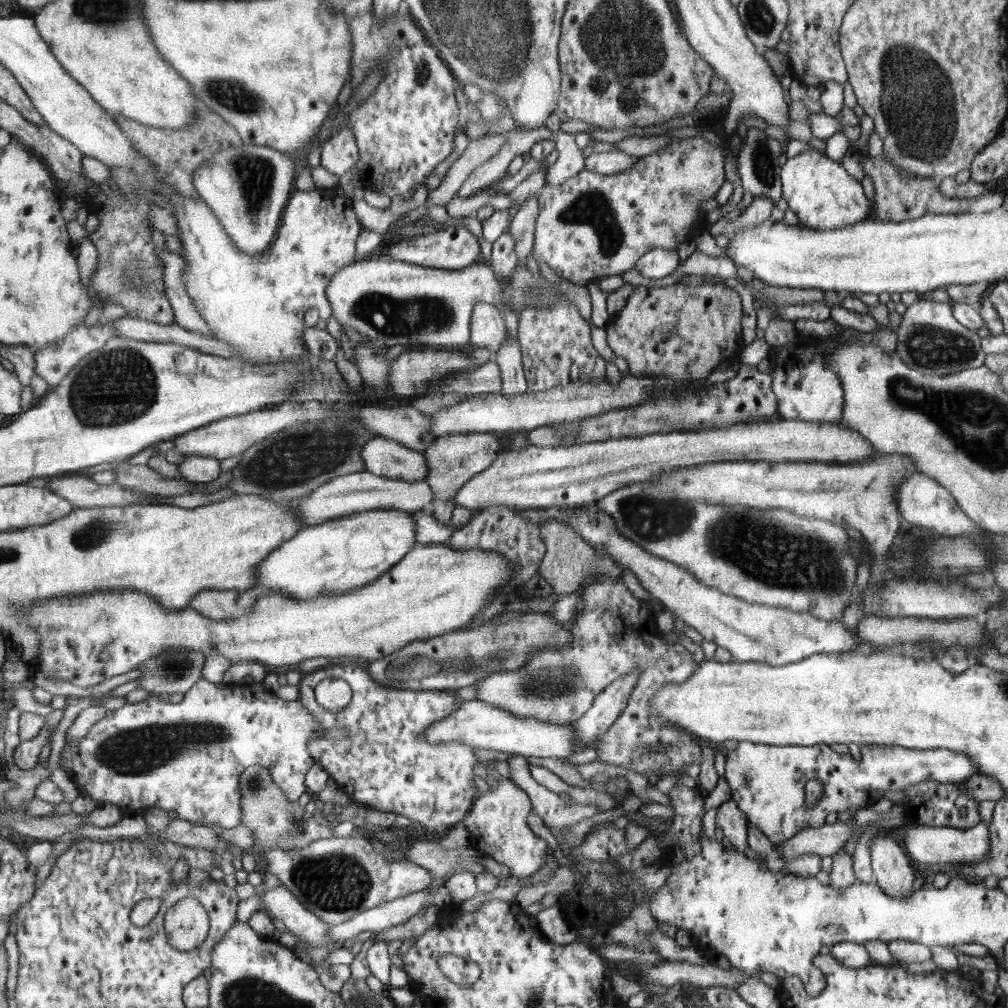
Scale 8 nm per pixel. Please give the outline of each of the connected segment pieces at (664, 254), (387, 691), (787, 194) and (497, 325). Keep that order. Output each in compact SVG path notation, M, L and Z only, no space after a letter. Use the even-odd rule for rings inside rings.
M655 248L637 260L635 269L646 278L664 278L681 264L678 251Z
M340 664L304 674L299 693L304 708L325 729L345 728L345 736L338 740L327 738L326 734L315 736L310 752L354 803L396 812L438 833L462 821L472 810L480 796L474 782L474 768L479 763L475 748L454 741L430 744L423 738L426 727L448 718L450 710L456 712L460 708L450 691L392 689L378 685L368 671L355 664ZM326 678L344 680L353 692L350 704L338 713L316 702L316 686Z
M807 149L790 158L780 170L783 198L798 216L799 225L816 231L838 230L870 220L873 202L867 200L862 184L816 149Z
M486 303L474 305L472 316L472 335L470 347L488 348L496 354L509 334L504 317L499 309Z

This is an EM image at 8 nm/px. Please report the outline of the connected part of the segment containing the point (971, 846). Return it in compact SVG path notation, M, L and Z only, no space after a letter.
M981 820L976 826L969 829L955 829L952 827L934 827L924 824L904 827L906 837L904 846L909 858L924 866L939 864L957 864L957 862L978 862L985 860L991 853L989 828Z

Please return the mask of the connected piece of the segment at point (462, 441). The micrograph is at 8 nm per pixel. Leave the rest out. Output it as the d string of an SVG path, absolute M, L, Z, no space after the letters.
M453 433L438 438L427 448L424 452L428 467L425 481L431 486L435 496L430 510L438 522L450 525L452 510L456 506L451 498L463 484L469 483L474 475L485 471L497 460L501 453L500 447L498 440L490 433Z

